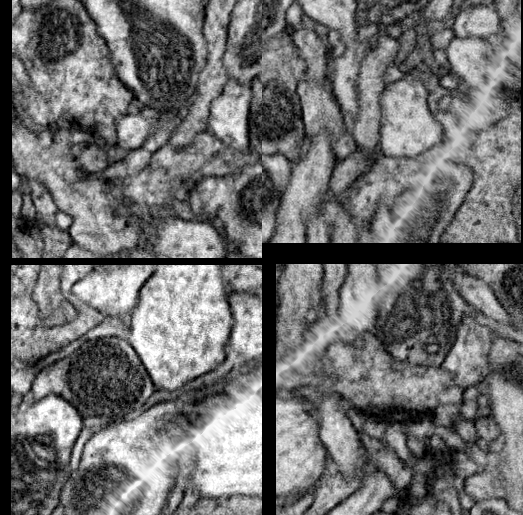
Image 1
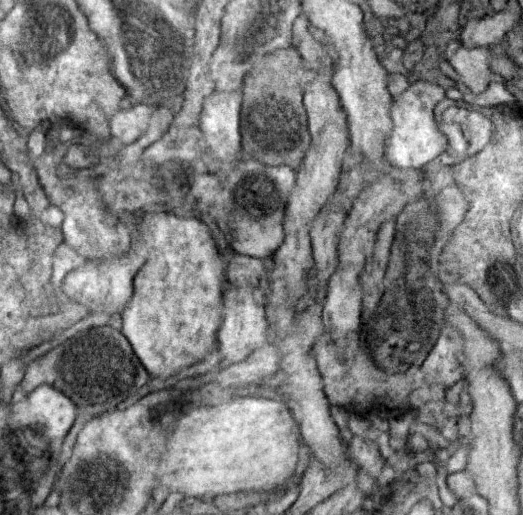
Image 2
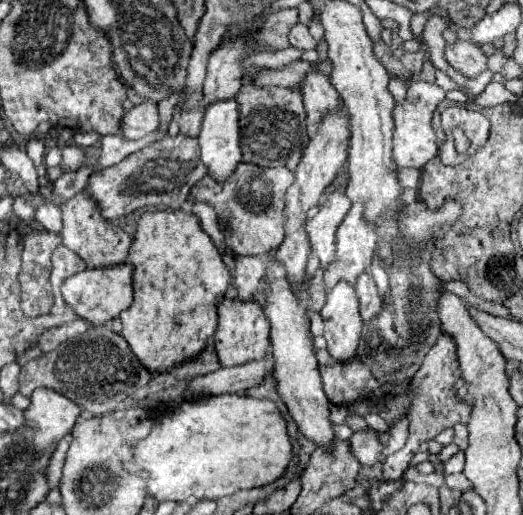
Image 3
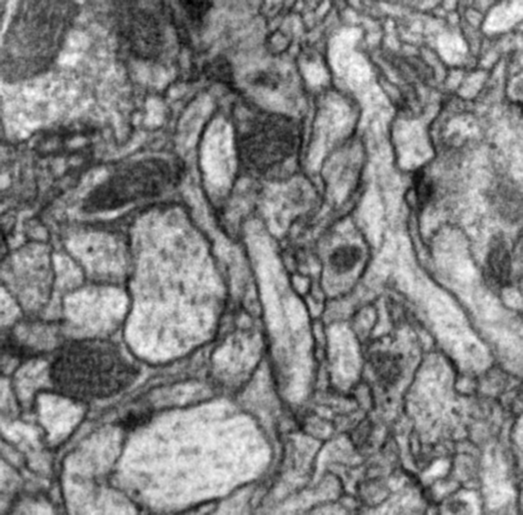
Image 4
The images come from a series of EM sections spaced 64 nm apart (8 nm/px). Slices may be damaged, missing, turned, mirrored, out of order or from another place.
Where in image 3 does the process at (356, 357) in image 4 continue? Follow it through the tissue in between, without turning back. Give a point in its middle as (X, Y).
(342, 325)

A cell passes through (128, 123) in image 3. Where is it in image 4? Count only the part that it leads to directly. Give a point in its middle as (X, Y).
(157, 114)

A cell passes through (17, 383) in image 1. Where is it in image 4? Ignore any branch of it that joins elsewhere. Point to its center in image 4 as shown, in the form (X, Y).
(2, 399)

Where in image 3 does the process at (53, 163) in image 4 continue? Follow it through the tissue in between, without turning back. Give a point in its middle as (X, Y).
(72, 158)

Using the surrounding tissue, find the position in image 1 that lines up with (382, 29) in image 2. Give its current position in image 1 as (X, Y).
(376, 18)

